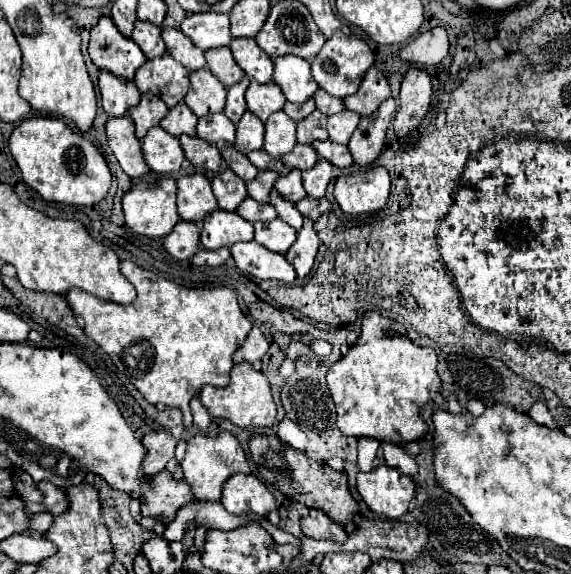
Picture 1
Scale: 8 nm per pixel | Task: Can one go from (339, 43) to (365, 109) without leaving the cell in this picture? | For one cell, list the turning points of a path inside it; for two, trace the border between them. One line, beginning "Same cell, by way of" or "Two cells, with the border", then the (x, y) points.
Two cells, with the border (343, 99), (358, 91), (362, 76), (368, 71), (368, 68), (375, 65)

